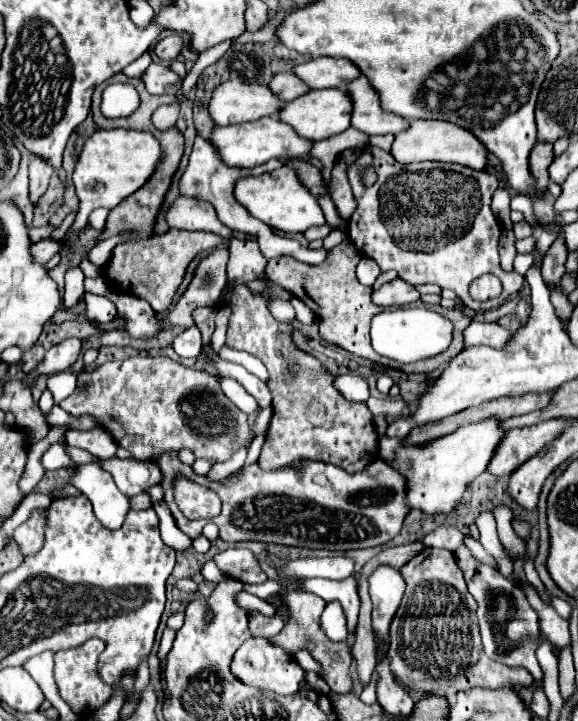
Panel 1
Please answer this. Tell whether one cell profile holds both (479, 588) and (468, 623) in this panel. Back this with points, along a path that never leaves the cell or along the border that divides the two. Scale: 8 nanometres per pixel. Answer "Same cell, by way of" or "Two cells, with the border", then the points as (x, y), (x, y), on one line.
Two cells, with the border (460, 569), (463, 572), (463, 579), (466, 581), (468, 592), (475, 598), (475, 603), (478, 605), (476, 615), (478, 617), (483, 647)

